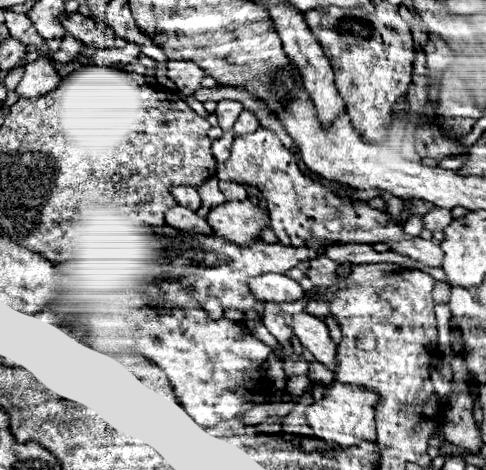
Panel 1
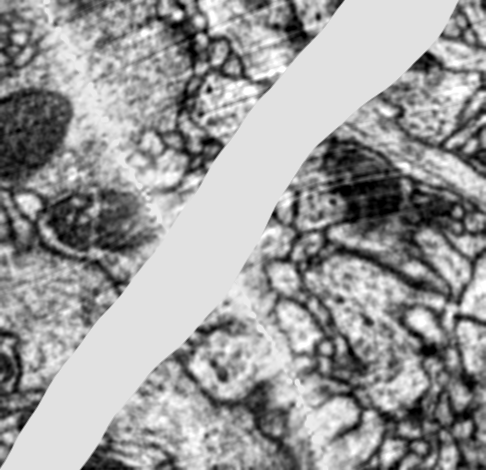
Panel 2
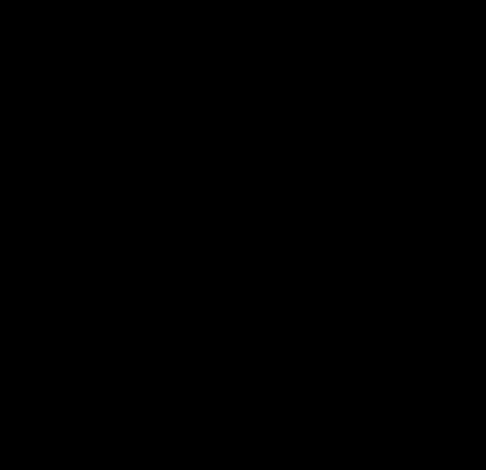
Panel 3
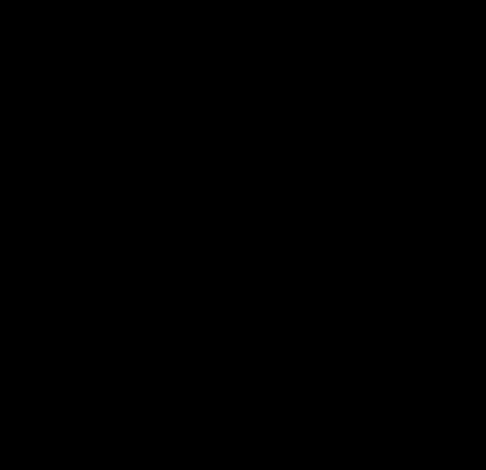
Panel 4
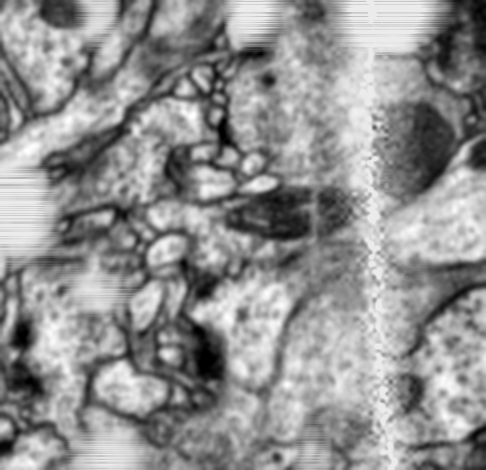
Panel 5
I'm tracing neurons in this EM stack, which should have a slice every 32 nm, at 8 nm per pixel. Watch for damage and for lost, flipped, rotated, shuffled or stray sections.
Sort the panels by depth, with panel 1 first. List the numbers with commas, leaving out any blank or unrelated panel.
1, 5, 2

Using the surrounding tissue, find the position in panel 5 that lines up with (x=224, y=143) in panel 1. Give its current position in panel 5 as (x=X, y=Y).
(x=211, y=107)

